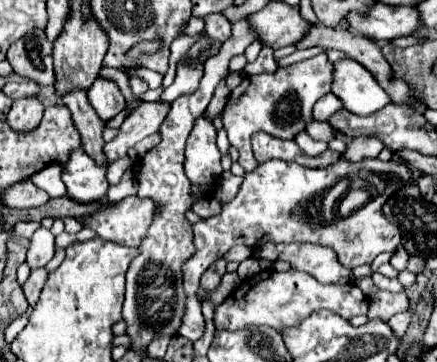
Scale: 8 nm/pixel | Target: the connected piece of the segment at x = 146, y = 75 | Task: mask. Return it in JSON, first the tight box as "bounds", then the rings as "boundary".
{"bounds":[125,68,163,89],"boundary":[[[147,68],[128,69],[125,72],[127,75],[135,74],[142,78],[148,84],[149,89],[160,87],[163,81],[163,75]]]}

